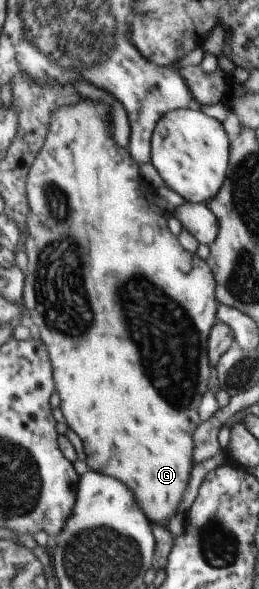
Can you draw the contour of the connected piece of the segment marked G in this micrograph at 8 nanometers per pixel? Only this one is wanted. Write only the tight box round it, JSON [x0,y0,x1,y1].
[24,100,221,525]

